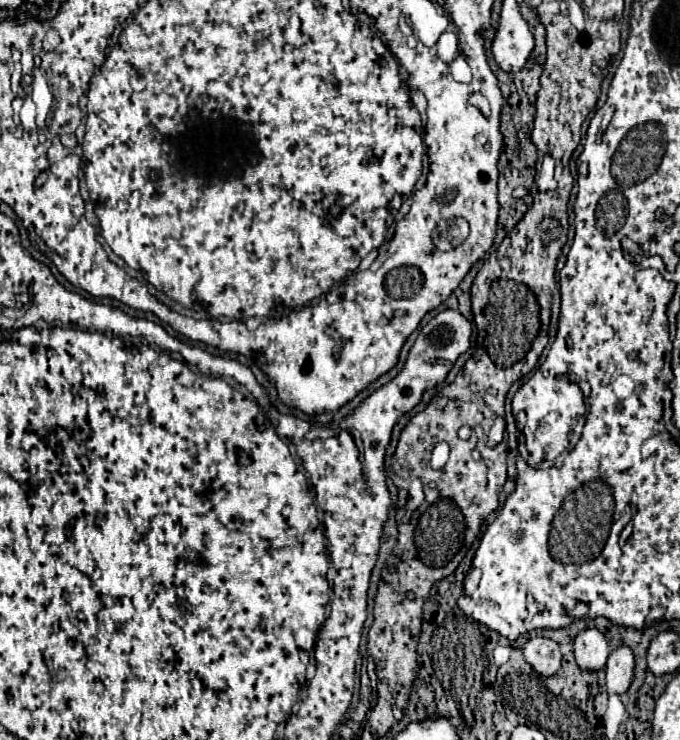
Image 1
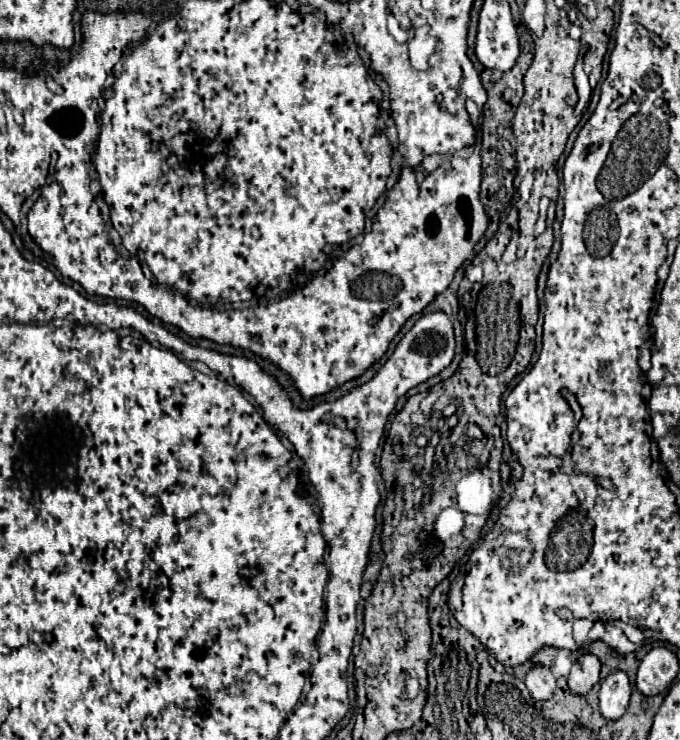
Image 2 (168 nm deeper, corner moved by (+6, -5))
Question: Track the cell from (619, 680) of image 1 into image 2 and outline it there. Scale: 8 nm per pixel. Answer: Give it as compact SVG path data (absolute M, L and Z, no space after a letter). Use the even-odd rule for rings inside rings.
M614 670L602 680L600 688L600 712L608 720L616 720L626 712L628 700L630 700L630 680L626 672Z

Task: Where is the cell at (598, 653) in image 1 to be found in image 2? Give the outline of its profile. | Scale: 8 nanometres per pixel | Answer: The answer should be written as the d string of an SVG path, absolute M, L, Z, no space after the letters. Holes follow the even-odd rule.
M590 652L582 654L568 674L568 686L574 694L586 694L598 680L600 680L600 660Z

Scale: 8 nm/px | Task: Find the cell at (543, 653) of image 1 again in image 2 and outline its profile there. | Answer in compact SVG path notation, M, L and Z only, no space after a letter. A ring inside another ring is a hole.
M534 664L526 674L526 688L534 700L548 700L556 688L556 676L544 664Z

